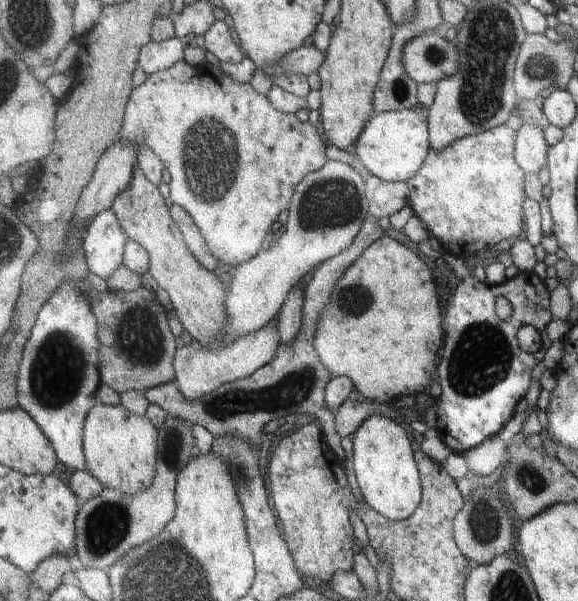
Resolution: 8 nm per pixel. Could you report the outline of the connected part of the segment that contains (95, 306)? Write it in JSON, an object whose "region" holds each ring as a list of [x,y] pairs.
{"region":[[[87,280],[80,285],[80,290],[98,323],[102,383],[121,395],[126,391],[143,393],[176,380],[174,357],[178,349],[175,334],[169,328],[165,308],[153,292],[143,287],[133,292],[115,292],[111,289],[99,292]]]}

